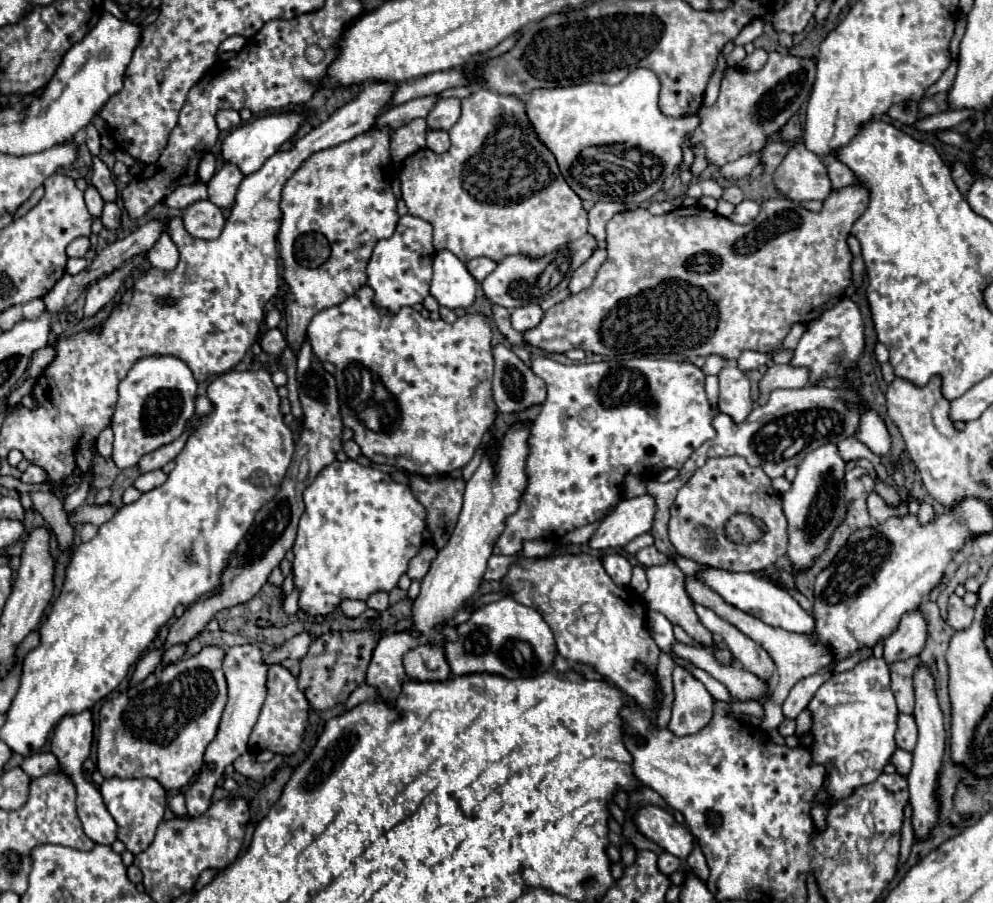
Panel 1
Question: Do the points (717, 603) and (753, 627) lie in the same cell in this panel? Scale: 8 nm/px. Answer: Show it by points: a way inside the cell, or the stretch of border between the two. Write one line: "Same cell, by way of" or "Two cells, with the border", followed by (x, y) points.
Same cell, by way of (735, 616)

